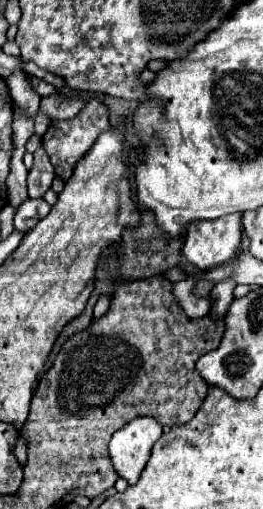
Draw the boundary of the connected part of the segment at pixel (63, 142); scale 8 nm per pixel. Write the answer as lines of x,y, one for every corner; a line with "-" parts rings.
87,98
83,110
73,120
59,120
59,122
49,124
49,128
47,128
45,136
43,136
43,148
45,148
51,164
55,166
55,174
59,178
63,176
63,180
67,180
69,172
73,170
73,166
97,142
97,136
101,136
109,128
111,128
111,124
109,124
109,112
107,112
107,106
103,104
101,98

